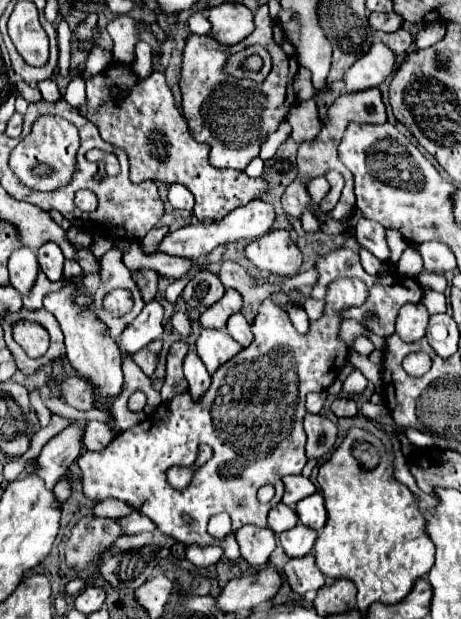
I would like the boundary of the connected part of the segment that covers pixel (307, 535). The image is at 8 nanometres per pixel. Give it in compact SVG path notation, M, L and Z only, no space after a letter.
M297 523L293 529L279 535L279 541L289 557L305 557L311 553L317 539L317 531L307 529L303 523Z

